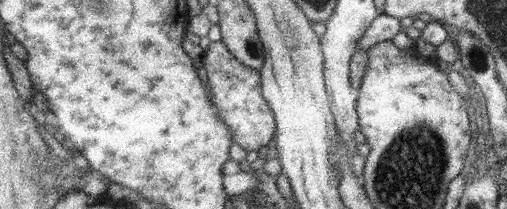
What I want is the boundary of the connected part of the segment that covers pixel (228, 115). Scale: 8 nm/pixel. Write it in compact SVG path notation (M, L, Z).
M221 41L209 43L201 56L203 70L207 73L207 82L213 95L211 103L217 110L217 117L221 119L221 123L229 128L232 143L246 152L267 147L275 136L276 121L263 98L259 72L249 68L248 65L241 64Z

